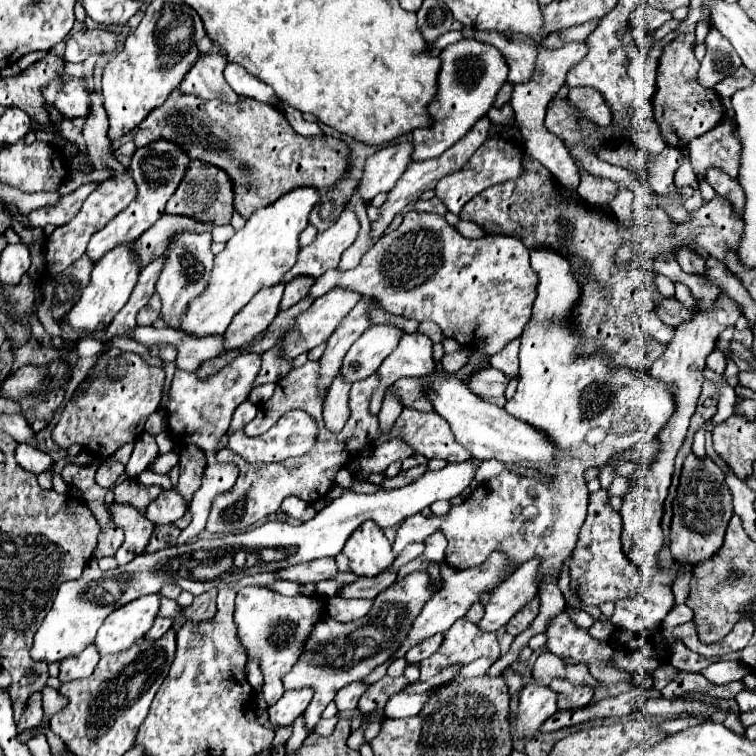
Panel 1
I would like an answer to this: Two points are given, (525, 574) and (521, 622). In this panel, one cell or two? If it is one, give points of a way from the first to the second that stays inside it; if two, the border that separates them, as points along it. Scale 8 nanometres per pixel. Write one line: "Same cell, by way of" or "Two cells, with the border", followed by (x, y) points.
Two cells, with the border (506, 626), (506, 623), (514, 615), (517, 615), (532, 599), (538, 596)

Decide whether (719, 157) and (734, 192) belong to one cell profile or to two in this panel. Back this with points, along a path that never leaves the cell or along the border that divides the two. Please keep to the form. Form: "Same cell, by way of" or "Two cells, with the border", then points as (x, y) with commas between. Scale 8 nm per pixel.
Two cells, with the border (705, 177), (706, 172), (712, 168), (717, 168), (717, 170), (724, 171), (724, 173), (727, 173), (732, 177), (738, 176)

